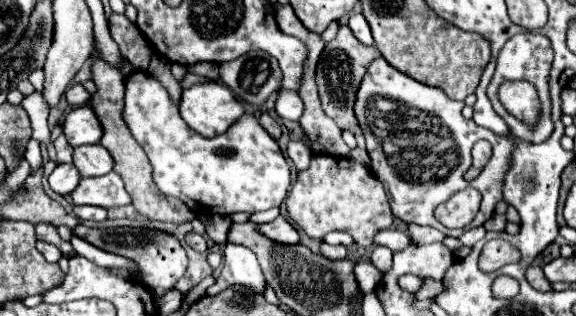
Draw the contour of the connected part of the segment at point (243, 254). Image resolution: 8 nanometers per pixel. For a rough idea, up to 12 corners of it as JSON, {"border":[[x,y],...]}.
{"border":[[226,243],[220,277],[206,291],[216,295],[236,283],[262,293],[264,275],[256,255]]}

